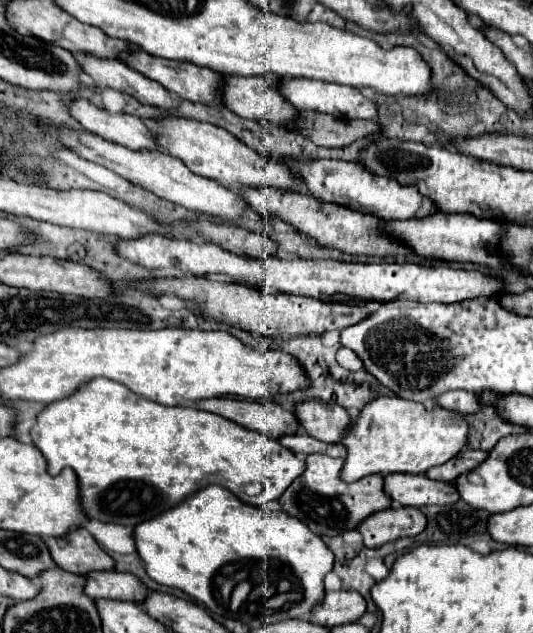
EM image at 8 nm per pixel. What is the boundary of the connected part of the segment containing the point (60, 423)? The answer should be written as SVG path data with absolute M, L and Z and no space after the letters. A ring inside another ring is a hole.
M104 377L94 379L80 387L74 395L48 405L38 415L38 425L32 427L30 435L34 445L46 457L50 475L58 475L64 467L72 467L76 471L84 513L90 519L132 527L180 505L190 495L212 483L230 489L248 505L264 507L266 503L280 499L290 483L306 469L302 457L268 435L196 407L158 405L156 401L130 391L122 383Z

